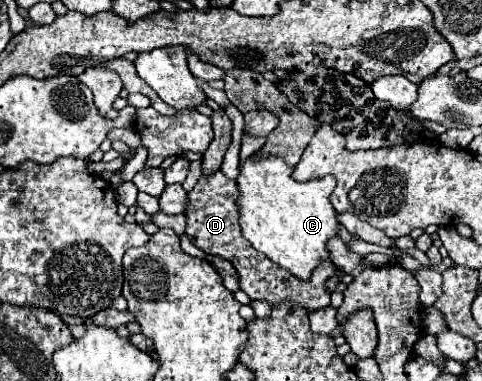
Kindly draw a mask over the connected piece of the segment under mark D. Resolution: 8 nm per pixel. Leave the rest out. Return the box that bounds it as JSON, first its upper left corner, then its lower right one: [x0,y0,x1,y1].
[186,172,336,312]

